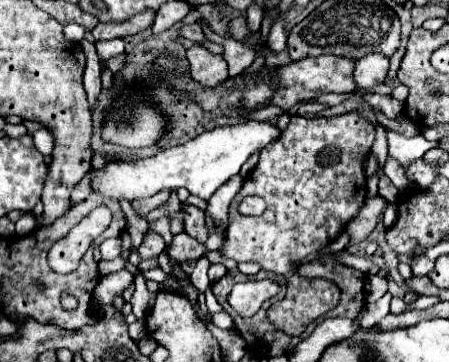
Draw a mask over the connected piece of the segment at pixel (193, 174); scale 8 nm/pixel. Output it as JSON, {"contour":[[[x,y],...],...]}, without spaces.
{"contour":[[[247,120],[243,124],[231,124],[231,126],[217,126],[213,130],[203,132],[201,136],[181,144],[167,148],[159,152],[157,156],[135,160],[135,162],[109,162],[105,170],[93,168],[93,190],[101,192],[105,198],[147,198],[157,194],[159,190],[179,190],[187,188],[191,194],[209,200],[211,194],[225,184],[233,174],[239,174],[241,166],[255,154],[261,152],[265,146],[269,146],[273,140],[281,136],[281,128],[277,128],[271,122],[259,122],[259,120]]]}

